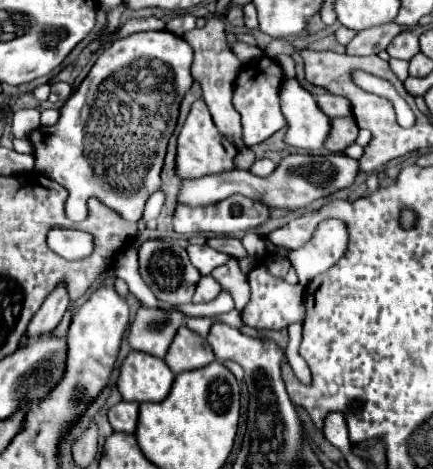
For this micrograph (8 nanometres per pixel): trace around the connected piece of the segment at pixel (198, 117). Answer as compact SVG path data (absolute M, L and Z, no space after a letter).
M202 99L194 101L188 113L188 119L178 135L178 155L176 155L178 175L182 179L192 179L192 177L208 175L208 173L228 171L234 165L234 155L237 155L237 152L237 149L231 143L226 143L226 138L214 127L206 103L202 103Z

